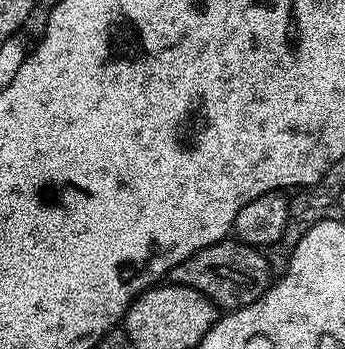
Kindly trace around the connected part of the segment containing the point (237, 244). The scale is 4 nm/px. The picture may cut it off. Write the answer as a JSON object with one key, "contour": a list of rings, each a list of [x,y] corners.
{"contour":[[[226,238],[191,254],[191,258],[183,258],[179,266],[169,271],[168,279],[174,284],[182,284],[191,290],[199,290],[199,294],[206,296],[210,302],[221,310],[242,308],[259,299],[268,289],[271,283],[270,257],[260,248],[252,244],[244,244],[236,238]]]}

